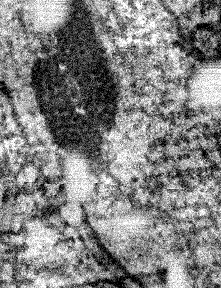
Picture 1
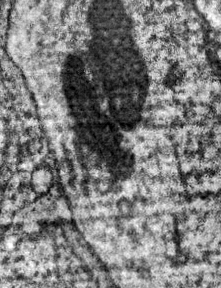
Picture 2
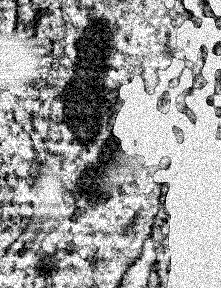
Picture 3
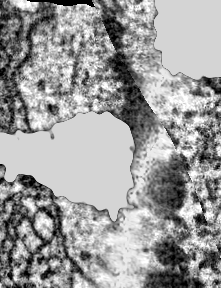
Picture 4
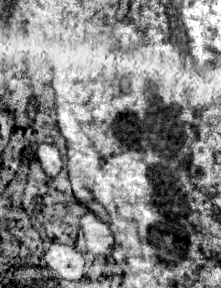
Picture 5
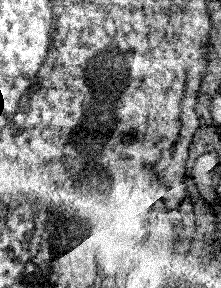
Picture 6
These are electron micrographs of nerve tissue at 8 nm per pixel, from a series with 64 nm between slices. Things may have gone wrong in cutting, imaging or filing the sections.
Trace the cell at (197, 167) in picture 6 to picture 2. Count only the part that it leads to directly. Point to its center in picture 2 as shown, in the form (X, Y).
(42, 177)

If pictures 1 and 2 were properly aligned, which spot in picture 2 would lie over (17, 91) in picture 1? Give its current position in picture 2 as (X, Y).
(42, 83)

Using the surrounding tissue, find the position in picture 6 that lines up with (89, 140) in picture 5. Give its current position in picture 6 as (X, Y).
(167, 146)

